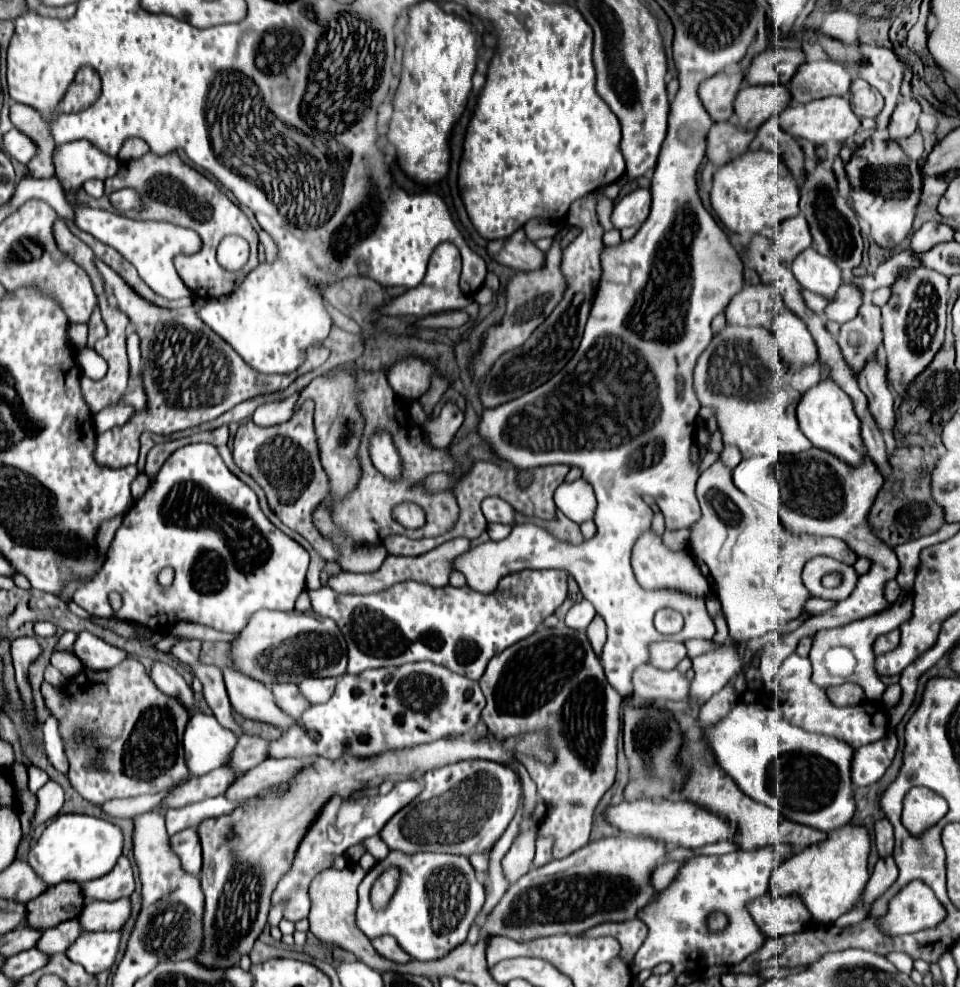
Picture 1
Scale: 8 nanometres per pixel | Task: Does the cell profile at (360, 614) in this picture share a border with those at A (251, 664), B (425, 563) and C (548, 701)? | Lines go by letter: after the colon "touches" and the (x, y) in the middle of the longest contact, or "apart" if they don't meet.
A: touches (340, 631)
B: touches (386, 588)
C: touches (505, 649)

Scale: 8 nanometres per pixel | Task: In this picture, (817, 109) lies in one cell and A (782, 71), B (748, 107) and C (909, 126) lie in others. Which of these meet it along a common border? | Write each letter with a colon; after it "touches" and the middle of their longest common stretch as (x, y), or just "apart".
A: apart
B: touches (783, 109)
C: apart

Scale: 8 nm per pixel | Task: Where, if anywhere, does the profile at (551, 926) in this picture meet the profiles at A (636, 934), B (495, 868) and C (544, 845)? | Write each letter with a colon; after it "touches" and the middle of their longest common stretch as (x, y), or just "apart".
A: touches (609, 922)
B: touches (499, 901)
C: touches (542, 865)

